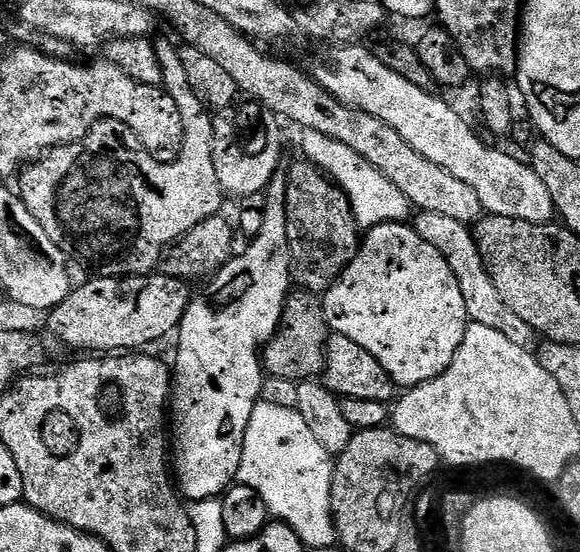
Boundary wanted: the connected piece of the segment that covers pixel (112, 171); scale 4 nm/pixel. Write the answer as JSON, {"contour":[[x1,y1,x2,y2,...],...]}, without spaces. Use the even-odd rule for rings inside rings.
{"contour":[[166,40,153,41,156,59,160,61,161,87,176,102,180,110,180,122,184,122,186,141,178,159,170,164,126,164,122,168,122,144,118,140,105,140,102,136,91,134,75,144,65,144,52,148,41,160,26,165,17,177,17,195,21,196,24,206,44,226,44,234,56,242,56,246,66,256,67,261,87,268,90,274,100,276,140,276,147,277,154,268,163,263,164,257,187,236,200,222,219,215,223,211,224,191,216,174,213,161,213,122,211,109,198,103,196,90,188,83,188,74,180,63,180,54,175,45],[66,216,70,225,53,224,50,219,58,220]]}

